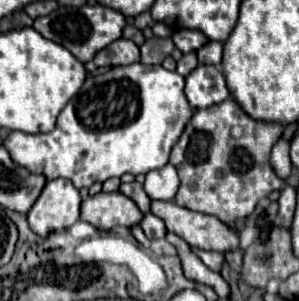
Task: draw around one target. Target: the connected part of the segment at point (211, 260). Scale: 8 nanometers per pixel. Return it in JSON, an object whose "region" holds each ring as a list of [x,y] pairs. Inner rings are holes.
{"region":[[[192,248],[192,252],[214,272],[220,272],[222,266],[224,266],[224,256],[218,254],[218,252],[206,252],[206,250],[200,250],[200,248]]]}

